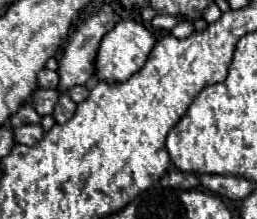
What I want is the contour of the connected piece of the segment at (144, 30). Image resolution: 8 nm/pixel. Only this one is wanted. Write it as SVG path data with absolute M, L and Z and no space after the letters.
M121 20L101 42L101 48L97 54L97 76L107 82L125 82L135 72L139 72L139 68L143 68L155 42L157 42L157 36L145 24L137 20Z

